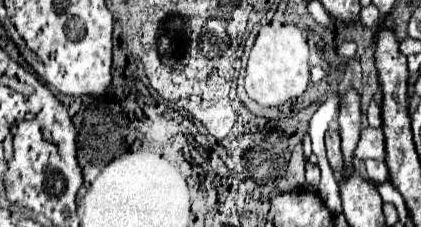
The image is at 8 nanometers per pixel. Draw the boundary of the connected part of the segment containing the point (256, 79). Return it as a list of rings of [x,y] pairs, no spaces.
[[[272,24],[262,26],[248,56],[244,78],[244,88],[248,96],[262,106],[282,106],[284,102],[302,96],[310,82],[308,56],[310,56],[308,40],[300,28],[292,24],[284,24],[278,28],[274,28]]]

